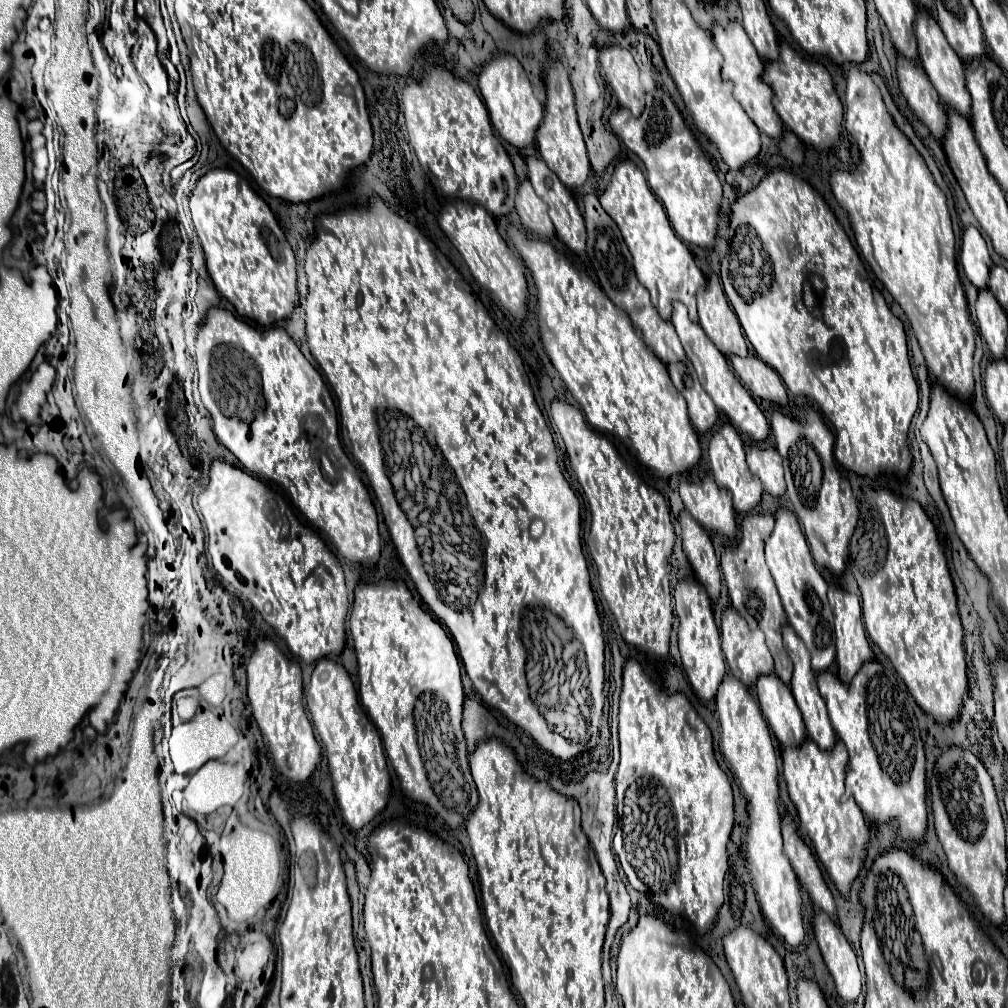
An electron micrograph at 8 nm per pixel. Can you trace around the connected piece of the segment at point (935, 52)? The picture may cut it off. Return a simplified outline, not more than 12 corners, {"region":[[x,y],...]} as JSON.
{"region":[[923,6],[919,60],[941,100],[971,114],[963,62]]}

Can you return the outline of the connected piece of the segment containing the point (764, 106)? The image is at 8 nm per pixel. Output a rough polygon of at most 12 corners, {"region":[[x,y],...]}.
{"region":[[735,20],[715,24],[723,80],[755,126],[783,134],[773,92],[761,82],[763,60]]}

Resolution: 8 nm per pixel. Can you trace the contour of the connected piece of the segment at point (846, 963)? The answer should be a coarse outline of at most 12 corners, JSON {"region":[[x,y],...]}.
{"region":[[823,910],[813,930],[839,996],[855,1002],[861,972],[841,928]]}

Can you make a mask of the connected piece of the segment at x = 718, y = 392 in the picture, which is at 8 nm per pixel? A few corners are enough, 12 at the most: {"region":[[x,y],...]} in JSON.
{"region":[[673,302],[671,322],[717,410],[753,440],[769,424],[727,358]]}

